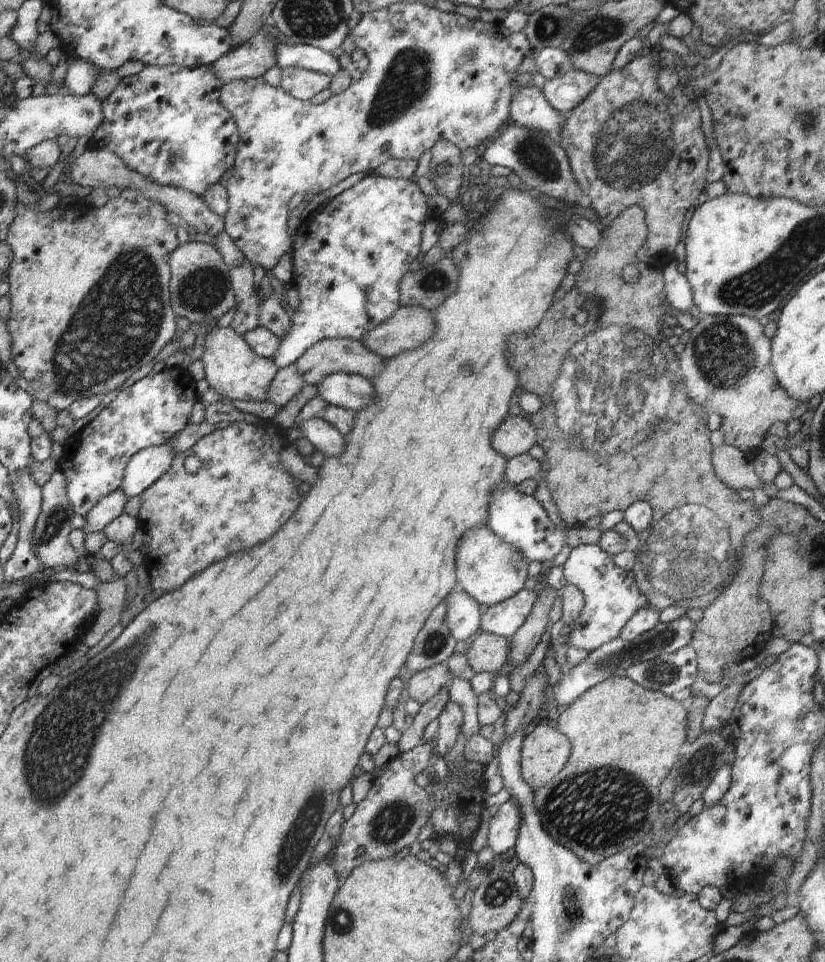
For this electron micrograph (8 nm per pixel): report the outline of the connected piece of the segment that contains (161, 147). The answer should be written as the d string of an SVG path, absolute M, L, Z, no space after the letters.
M164 65L164 66L145 66L144 69L135 74L120 79L116 88L108 95L102 103L102 122L93 132L91 138L92 146L95 148L104 148L114 153L131 171L136 171L142 177L150 179L160 186L180 187L189 190L193 195L202 197L207 190L220 182L222 174L232 168L235 161L235 154L239 144L239 130L232 118L231 112L228 112L221 104L221 88L223 82L214 74L212 65L204 65L197 67L185 67L180 65Z

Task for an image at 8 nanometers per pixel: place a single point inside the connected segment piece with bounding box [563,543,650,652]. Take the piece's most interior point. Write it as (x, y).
(612, 597)

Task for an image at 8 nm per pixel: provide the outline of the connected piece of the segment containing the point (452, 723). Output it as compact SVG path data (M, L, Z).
M449 700L438 717L438 731L434 738L435 756L444 756L456 744L463 725L463 710L459 704Z

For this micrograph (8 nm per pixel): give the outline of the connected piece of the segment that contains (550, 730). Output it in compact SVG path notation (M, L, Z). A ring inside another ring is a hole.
M539 723L523 740L522 778L534 790L547 785L566 766L570 755L568 737L547 723Z

